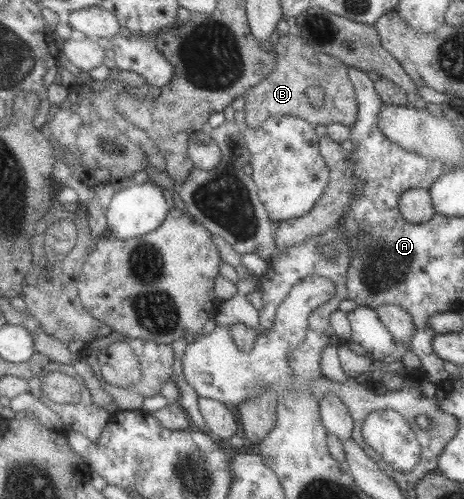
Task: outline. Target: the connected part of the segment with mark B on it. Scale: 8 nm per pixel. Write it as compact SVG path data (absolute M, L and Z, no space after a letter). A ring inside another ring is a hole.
M289 33L279 36L274 51L276 55L273 72L242 96L247 127L260 127L263 121L278 115L294 115L313 126L329 123L349 126L354 123L357 105L346 65L331 55L314 51L299 35ZM308 87L320 87L324 91L320 107L312 107L312 104L308 103L304 94Z

